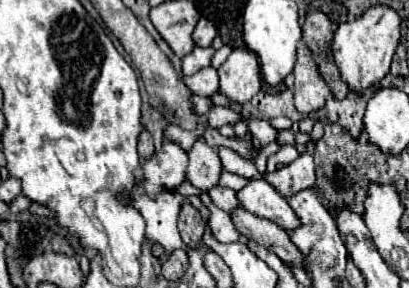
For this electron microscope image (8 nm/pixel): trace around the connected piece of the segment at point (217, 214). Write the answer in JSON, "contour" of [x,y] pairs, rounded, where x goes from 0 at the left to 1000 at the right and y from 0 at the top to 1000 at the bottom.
{"contour":[[[494,677],[494,684],[504,691],[499,712],[513,726],[513,767],[509,767],[509,781],[513,781],[518,809],[523,809],[523,823],[528,823],[533,837],[543,837],[543,844],[582,837],[582,802],[577,802],[577,788],[572,788],[572,774],[567,774],[562,747],[557,747],[553,733],[533,726],[523,705],[513,705],[509,677]]]}

